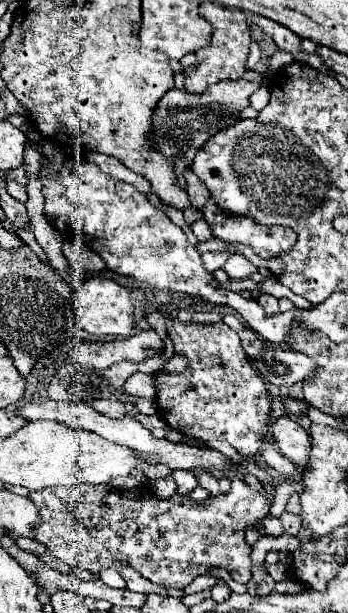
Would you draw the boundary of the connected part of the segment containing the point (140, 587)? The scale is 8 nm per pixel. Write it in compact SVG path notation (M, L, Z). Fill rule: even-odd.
M128 563L120 565L120 575L126 581L126 589L134 591L134 593L142 593L142 595L150 595L150 593L162 593L166 595L166 589L162 585L154 585L152 581L144 579L134 567L130 567Z

